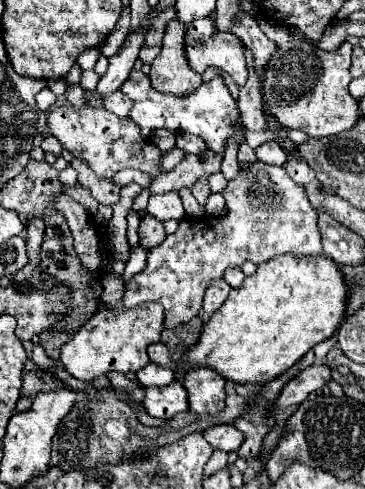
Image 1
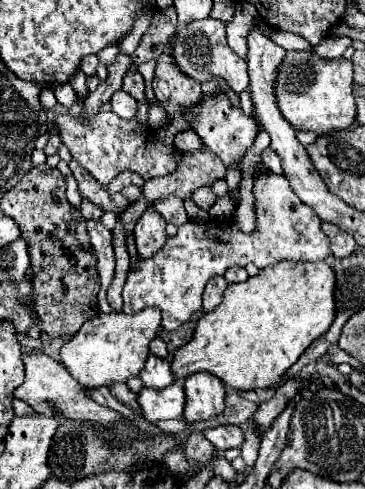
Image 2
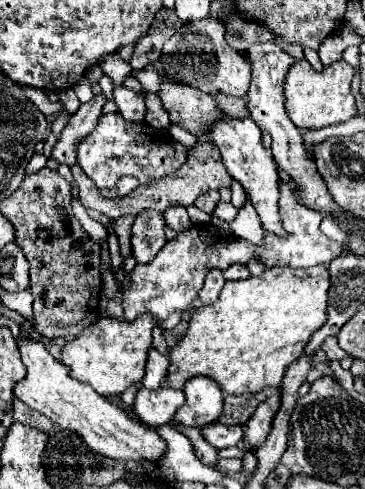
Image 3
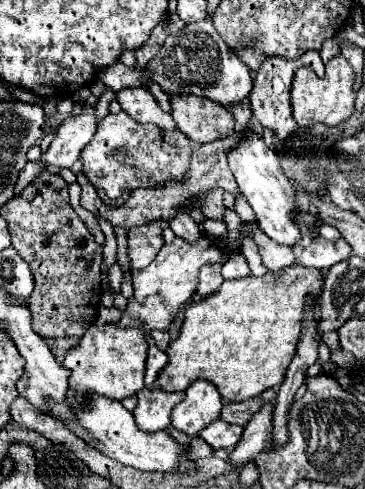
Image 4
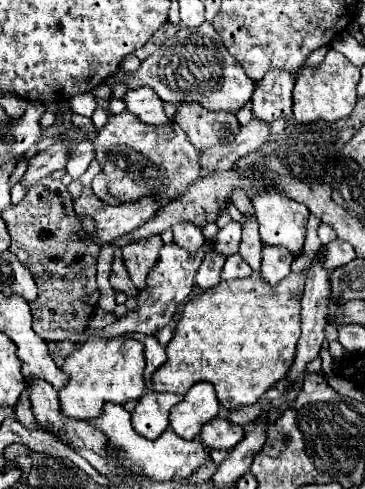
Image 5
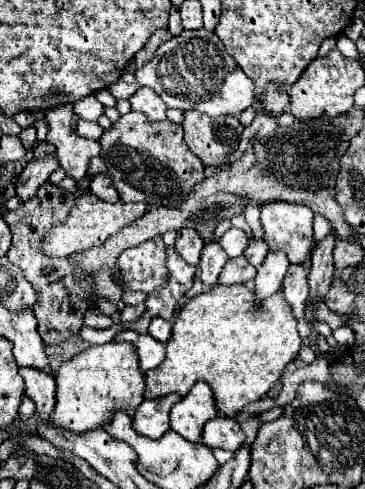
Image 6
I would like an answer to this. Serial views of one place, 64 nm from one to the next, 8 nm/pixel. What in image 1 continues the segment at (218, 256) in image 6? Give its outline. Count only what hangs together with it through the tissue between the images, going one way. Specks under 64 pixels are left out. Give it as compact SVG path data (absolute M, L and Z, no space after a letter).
M218 278L218 280L212 280L210 286L206 288L206 294L204 294L204 312L210 316L212 312L216 312L222 302L228 298L228 292L230 292L230 286Z

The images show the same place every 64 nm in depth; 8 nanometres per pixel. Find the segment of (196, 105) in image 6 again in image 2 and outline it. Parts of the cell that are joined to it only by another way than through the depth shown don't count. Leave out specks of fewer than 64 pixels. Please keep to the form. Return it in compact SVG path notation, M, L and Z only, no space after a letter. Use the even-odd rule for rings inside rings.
M204 18L204 20L194 20L192 24L186 24L184 28L178 28L178 32L172 38L172 58L174 58L174 64L178 66L180 72L184 72L186 76L194 78L200 84L214 80L214 78L220 78L236 94L242 94L248 88L246 60L242 60L226 44L224 22L220 22L220 20ZM112 44L104 48L104 52L98 54L98 60L100 60L104 66L110 66L110 64L114 64L114 60L116 60L116 56L119 52L119 44Z

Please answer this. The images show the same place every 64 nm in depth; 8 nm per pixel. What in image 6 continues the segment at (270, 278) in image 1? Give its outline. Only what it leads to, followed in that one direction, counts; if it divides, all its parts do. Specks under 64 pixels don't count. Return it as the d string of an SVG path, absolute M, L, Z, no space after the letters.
M216 284L206 292L194 296L176 316L172 336L166 342L164 362L144 372L144 398L158 398L170 392L190 392L190 388L198 380L202 380L212 388L218 412L222 412L228 418L234 418L244 406L260 400L278 382L284 366L298 356L300 348L302 340L296 330L296 318L292 314L292 308L284 302L282 292L264 300L264 308L256 312L256 308L252 308L252 290L248 286L234 284L224 288L222 284Z

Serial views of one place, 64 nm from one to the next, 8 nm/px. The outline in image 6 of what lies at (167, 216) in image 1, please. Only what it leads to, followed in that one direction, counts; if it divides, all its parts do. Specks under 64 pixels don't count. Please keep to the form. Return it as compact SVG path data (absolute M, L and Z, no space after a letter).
M184 228L178 232L176 252L180 252L180 256L184 258L186 264L196 266L200 262L202 248L204 248L204 240L200 240L200 236L196 236L196 232L192 232L190 228Z

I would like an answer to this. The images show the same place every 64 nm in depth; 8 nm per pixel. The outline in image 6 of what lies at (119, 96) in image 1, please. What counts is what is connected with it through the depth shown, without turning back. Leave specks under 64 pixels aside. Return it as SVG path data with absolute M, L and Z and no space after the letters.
M140 88L132 98L130 98L132 110L144 112L150 120L160 122L166 120L166 104L160 100L160 96L152 88Z

